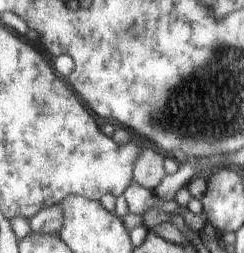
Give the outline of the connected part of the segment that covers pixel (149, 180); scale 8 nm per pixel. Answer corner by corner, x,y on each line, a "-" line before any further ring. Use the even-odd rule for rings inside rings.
152,148
141,149
140,159
136,161
132,176
132,183
154,191
166,176
163,156

